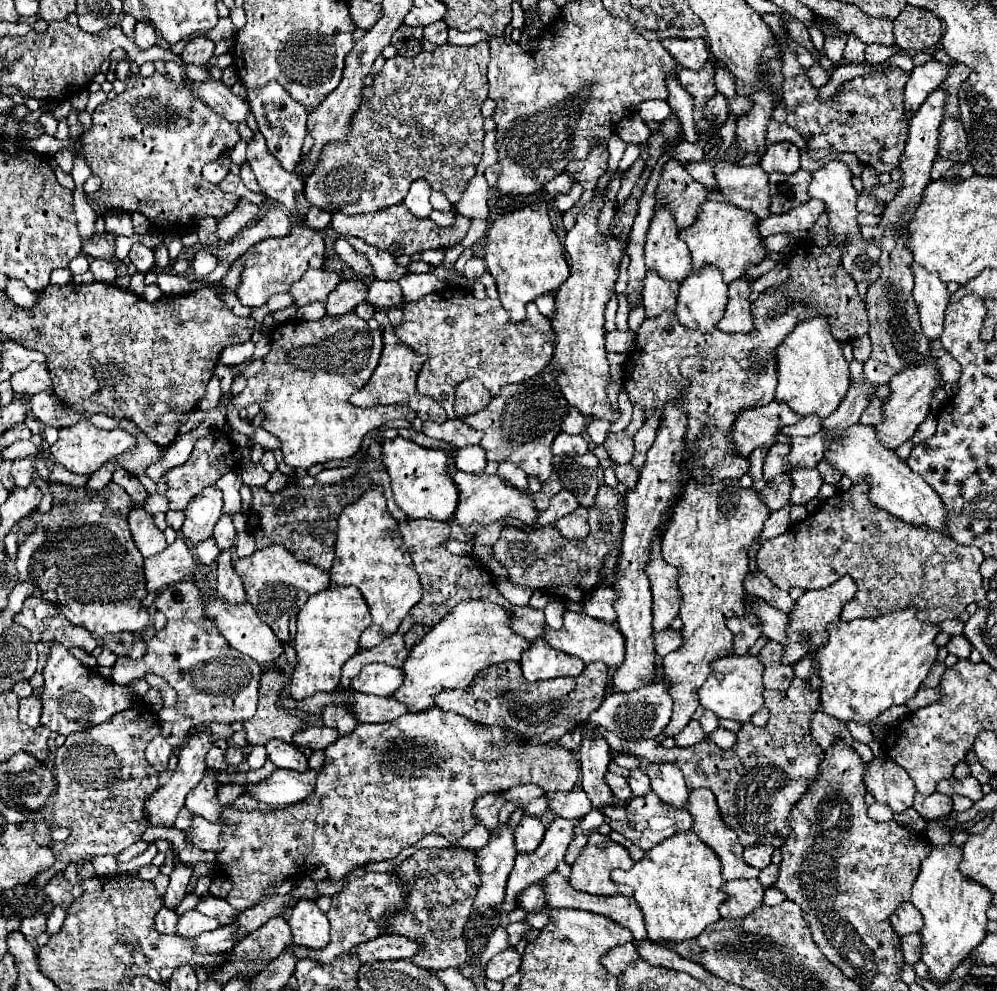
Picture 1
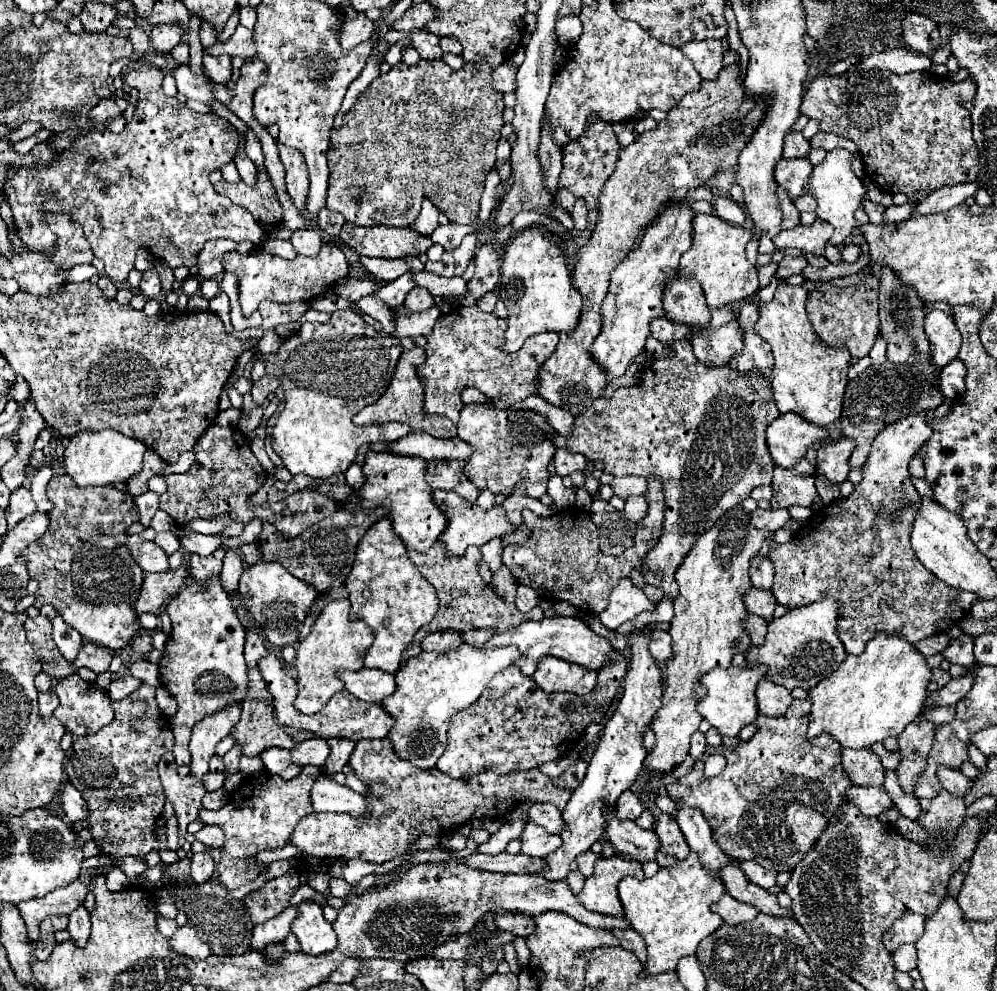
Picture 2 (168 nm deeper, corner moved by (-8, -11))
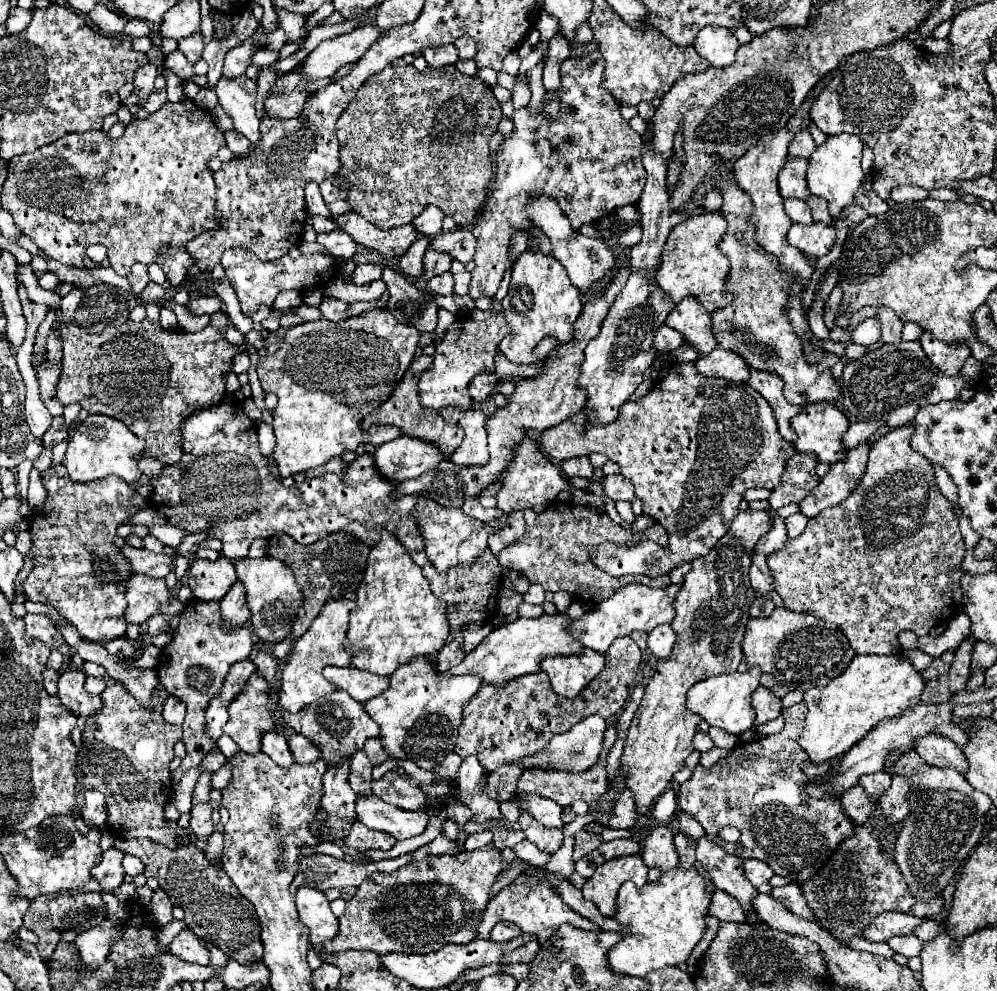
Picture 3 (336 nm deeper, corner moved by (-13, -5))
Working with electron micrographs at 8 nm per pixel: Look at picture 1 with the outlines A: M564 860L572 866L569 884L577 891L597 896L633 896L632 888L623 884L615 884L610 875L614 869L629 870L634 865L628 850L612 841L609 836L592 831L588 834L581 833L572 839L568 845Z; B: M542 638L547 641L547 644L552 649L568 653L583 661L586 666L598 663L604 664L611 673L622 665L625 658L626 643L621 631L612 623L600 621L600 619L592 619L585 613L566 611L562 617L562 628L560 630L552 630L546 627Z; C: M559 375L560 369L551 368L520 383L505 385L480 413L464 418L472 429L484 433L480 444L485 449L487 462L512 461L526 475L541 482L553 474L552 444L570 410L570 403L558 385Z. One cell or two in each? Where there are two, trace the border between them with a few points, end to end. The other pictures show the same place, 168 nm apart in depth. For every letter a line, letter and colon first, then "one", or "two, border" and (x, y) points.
A: two, border (588, 834), (586, 844), (572, 865)
B: one
C: one

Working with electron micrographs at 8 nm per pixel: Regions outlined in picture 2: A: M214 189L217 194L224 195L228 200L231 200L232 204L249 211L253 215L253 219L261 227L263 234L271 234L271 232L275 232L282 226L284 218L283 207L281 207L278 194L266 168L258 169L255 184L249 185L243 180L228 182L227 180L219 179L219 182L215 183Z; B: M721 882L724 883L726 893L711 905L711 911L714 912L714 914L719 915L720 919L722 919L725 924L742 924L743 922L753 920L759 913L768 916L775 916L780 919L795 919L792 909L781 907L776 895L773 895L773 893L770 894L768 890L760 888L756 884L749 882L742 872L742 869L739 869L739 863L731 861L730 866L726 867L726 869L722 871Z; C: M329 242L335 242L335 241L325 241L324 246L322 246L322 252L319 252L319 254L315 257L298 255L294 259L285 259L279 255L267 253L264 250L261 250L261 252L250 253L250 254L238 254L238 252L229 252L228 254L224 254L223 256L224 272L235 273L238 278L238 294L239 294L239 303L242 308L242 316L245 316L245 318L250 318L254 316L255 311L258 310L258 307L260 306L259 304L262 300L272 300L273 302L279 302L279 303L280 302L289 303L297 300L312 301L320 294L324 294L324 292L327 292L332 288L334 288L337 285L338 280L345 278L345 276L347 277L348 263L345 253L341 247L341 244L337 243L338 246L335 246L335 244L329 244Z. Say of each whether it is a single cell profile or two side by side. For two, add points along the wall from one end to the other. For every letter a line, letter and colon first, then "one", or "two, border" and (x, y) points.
A: one
B: two, border (726, 893), (742, 903), (748, 903), (759, 912)
C: one

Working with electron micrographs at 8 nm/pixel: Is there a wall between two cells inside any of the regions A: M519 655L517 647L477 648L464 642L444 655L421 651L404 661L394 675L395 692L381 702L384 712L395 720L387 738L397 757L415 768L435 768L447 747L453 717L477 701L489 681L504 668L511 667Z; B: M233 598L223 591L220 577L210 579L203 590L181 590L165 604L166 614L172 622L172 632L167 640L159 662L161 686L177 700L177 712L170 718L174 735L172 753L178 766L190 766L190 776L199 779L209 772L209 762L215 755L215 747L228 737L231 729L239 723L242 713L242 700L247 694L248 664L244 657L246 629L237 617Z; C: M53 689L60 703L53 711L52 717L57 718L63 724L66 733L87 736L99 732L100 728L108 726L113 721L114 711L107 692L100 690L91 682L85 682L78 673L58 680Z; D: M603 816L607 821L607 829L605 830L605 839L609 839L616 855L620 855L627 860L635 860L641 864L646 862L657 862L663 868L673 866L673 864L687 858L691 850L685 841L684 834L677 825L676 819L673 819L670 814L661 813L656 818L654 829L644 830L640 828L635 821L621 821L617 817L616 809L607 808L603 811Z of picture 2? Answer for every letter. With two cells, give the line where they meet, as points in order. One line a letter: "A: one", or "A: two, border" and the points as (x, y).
A: one
B: two, border (240, 702), (229, 703), (224, 708), (211, 712), (192, 727), (187, 747), (190, 765)
C: one
D: two, border (654, 829), (659, 841), (656, 860)

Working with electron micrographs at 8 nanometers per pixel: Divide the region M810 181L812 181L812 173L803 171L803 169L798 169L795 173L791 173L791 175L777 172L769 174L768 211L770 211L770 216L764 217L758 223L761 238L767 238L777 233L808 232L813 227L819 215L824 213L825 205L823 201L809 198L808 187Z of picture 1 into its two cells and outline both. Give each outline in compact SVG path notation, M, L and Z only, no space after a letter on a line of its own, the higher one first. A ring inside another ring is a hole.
M798 169L791 175L770 173L768 177L768 211L782 214L809 201L808 187L812 173Z
M809 198L807 203L794 207L791 211L782 214L770 214L758 223L761 238L767 238L777 233L808 232L817 222L819 215L824 213L824 210L823 201Z

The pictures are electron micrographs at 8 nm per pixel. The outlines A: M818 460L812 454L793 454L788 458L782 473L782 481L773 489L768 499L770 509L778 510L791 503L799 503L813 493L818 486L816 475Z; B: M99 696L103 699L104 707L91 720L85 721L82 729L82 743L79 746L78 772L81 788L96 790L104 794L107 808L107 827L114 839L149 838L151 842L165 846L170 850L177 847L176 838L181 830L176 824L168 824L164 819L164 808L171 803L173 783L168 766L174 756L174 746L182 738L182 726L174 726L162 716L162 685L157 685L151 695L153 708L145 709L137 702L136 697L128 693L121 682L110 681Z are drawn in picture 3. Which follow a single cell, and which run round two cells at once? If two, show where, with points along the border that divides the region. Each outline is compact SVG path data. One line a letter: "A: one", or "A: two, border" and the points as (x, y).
A: one
B: one

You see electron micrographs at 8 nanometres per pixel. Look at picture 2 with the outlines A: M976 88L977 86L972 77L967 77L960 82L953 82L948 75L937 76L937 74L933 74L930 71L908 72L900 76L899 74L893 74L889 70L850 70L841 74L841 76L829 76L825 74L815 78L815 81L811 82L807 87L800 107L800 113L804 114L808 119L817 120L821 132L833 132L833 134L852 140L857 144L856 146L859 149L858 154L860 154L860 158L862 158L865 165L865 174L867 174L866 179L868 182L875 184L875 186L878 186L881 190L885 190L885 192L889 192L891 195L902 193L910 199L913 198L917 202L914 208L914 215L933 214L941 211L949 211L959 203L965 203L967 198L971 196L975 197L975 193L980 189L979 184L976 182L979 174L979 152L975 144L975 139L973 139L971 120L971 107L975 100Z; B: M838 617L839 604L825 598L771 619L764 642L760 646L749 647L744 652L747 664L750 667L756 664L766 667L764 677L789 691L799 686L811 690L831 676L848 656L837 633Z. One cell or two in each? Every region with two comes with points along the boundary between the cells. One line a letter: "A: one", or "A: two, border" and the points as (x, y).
A: two, border (975, 182), (943, 185), (931, 191), (917, 203)
B: one

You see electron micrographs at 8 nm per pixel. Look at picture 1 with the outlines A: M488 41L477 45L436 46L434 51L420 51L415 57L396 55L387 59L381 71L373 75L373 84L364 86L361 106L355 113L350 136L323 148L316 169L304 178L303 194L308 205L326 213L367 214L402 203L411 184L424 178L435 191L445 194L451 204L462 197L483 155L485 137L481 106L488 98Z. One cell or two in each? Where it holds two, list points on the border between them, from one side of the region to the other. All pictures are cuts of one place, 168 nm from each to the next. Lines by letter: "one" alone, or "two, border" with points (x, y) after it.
A: one

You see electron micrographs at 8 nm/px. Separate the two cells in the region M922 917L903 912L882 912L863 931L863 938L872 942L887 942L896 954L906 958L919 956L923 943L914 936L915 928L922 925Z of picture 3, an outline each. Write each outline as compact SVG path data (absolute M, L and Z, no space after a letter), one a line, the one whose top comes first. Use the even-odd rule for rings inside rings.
M882 912L863 931L863 938L872 942L887 942L893 936L913 935L915 928L922 925L922 917L903 912Z
M893 936L888 939L887 944L896 954L902 954L906 958L919 956L923 943L917 936Z

